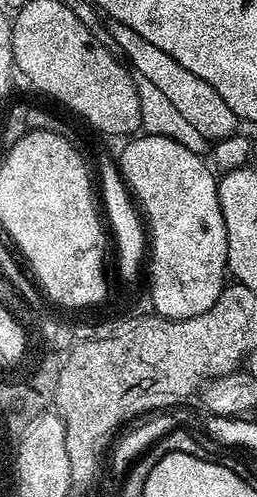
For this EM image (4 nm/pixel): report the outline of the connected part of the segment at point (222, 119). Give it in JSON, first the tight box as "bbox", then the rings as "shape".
{"bbox":[106,21,237,140],"shape":[[[108,21],[106,25],[108,36],[115,41],[116,47],[114,46],[114,49],[126,59],[130,69],[141,72],[146,79],[157,84],[159,91],[162,91],[170,99],[174,107],[203,136],[208,140],[220,140],[236,133],[237,119],[233,108],[229,108],[229,104],[225,104],[225,100],[221,100],[221,96],[217,96],[216,90],[210,84],[205,84],[205,80],[201,80],[201,76],[193,76],[193,72],[189,72],[189,68],[181,68],[181,64],[177,64],[177,60],[173,60],[173,56],[169,56],[169,52],[161,52],[161,48],[149,44],[149,40],[145,40],[145,36],[140,36],[138,32],[132,32],[125,24]]]}

